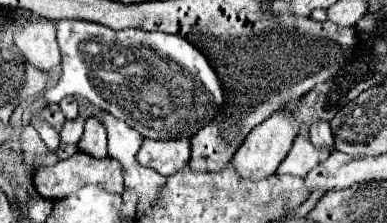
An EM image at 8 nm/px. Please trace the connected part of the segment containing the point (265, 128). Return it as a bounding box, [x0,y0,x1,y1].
[231,113,299,181]

